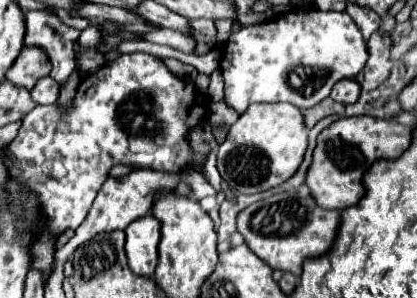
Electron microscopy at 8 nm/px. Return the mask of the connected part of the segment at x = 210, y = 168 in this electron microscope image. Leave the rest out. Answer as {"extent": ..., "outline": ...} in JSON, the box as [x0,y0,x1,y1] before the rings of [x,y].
{"extent":[198,154,220,190],"outline":[[[210,154],[208,162],[206,162],[202,168],[198,168],[198,170],[210,180],[210,184],[212,184],[216,190],[220,190],[220,174],[218,174],[218,170],[216,170],[216,156]]]}

